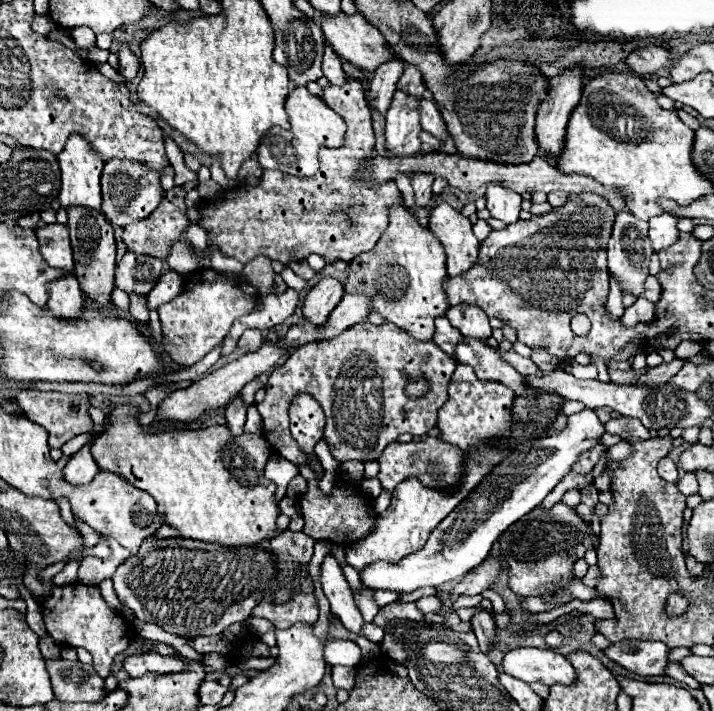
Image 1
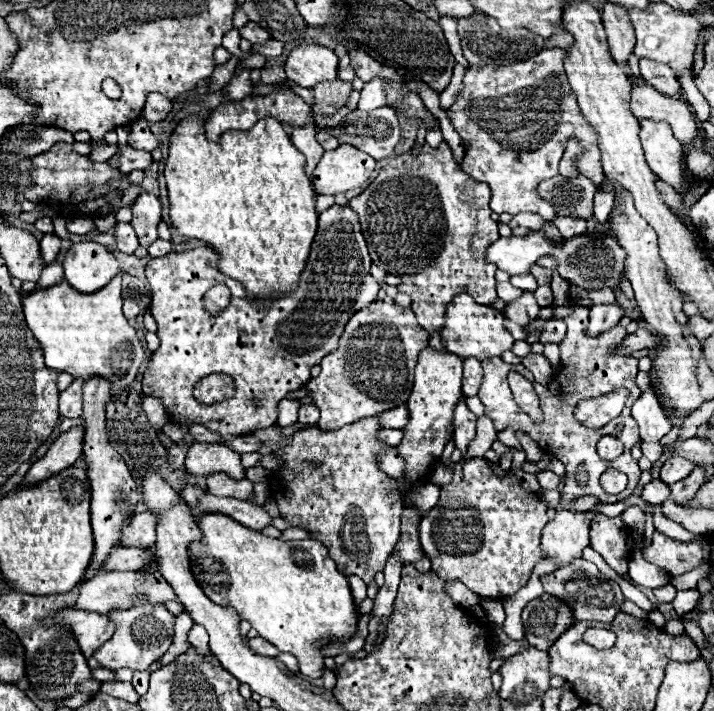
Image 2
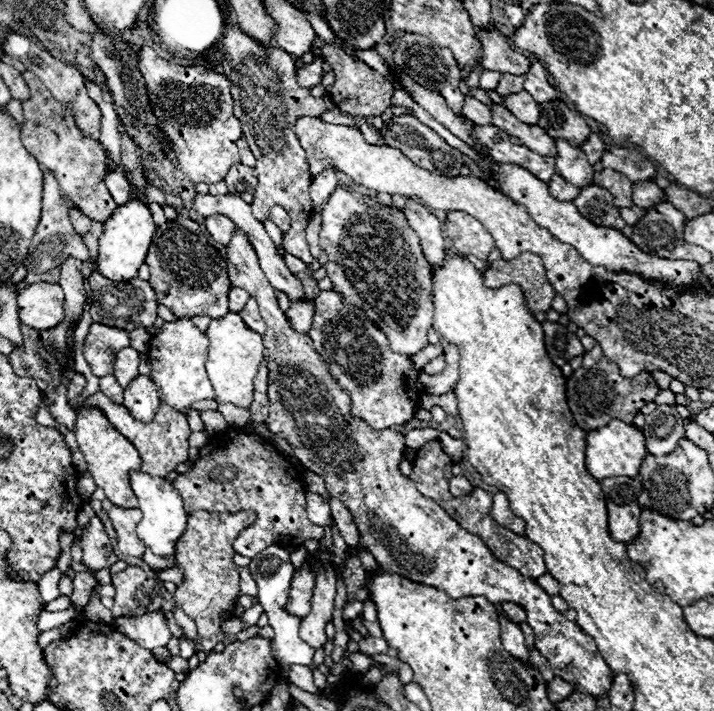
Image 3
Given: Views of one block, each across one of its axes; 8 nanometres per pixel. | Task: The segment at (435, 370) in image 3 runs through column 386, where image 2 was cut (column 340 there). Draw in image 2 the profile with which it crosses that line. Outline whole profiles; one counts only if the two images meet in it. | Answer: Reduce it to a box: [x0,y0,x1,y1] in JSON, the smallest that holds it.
[306,298,430,430]

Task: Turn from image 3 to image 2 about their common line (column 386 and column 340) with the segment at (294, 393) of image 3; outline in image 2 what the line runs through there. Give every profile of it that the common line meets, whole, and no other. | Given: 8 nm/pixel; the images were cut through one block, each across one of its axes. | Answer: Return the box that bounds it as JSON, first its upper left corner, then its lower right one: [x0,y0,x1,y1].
[270,416,402,586]

